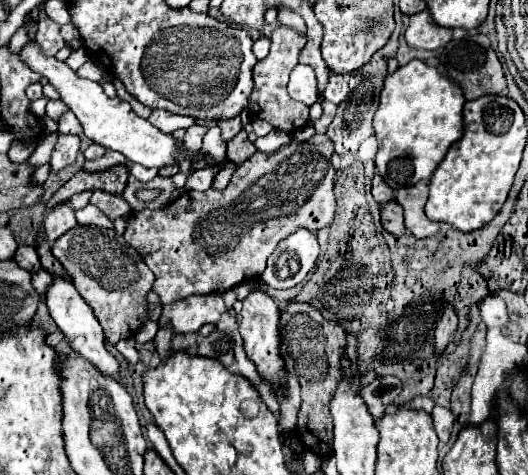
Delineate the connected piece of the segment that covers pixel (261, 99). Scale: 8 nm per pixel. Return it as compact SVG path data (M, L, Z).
M280 24L272 30L270 40L272 40L270 54L264 60L258 60L254 66L254 90L250 94L250 112L256 118L272 124L272 128L276 128L276 130L294 132L294 130L302 128L304 124L308 124L308 106L292 100L288 96L286 84L288 84L288 74L298 64L298 56L302 52L302 48L306 46L306 36L298 34L290 26Z

